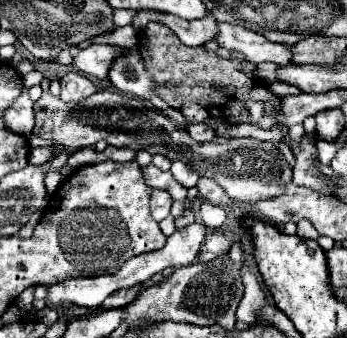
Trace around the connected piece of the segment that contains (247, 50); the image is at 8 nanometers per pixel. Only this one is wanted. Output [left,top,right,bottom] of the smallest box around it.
[215,23,291,65]

